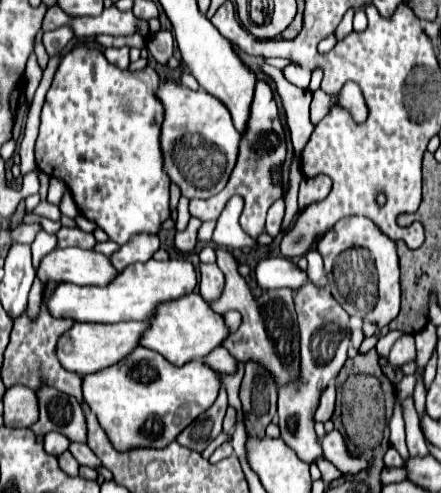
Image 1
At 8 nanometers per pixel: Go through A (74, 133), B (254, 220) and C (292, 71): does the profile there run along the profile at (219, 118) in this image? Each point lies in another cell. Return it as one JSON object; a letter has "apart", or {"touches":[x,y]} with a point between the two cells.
{"A":{"touches":[160,133]},"B":{"touches":[229,176]},"C":"apart"}

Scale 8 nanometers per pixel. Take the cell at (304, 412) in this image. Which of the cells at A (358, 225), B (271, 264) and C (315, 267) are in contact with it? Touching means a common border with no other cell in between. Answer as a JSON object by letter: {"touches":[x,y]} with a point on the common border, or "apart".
{"A":{"touches":[339,302]},"B":{"touches":[301,285]},"C":{"touches":[316,284]}}

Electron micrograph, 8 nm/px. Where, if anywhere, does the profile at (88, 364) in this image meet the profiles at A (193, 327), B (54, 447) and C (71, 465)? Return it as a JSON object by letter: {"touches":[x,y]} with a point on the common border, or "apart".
{"A":{"touches":[143,334]},"B":"apart","C":"apart"}

